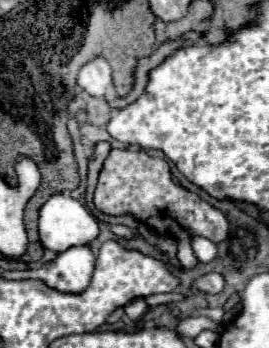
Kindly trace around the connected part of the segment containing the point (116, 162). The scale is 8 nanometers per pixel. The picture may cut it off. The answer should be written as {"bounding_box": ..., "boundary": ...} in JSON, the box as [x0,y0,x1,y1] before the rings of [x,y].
{"bounding_box":[93,148,229,268],"boundary":[[[113,148],[99,172],[99,182],[93,194],[95,206],[103,214],[111,216],[133,216],[135,220],[143,222],[157,234],[169,234],[177,240],[177,258],[185,268],[195,268],[199,260],[193,254],[191,238],[203,236],[213,244],[219,244],[227,238],[229,224],[221,210],[213,208],[197,194],[191,194],[187,188],[173,184],[169,164],[163,158],[149,156],[147,152],[139,150],[117,150]]]}

